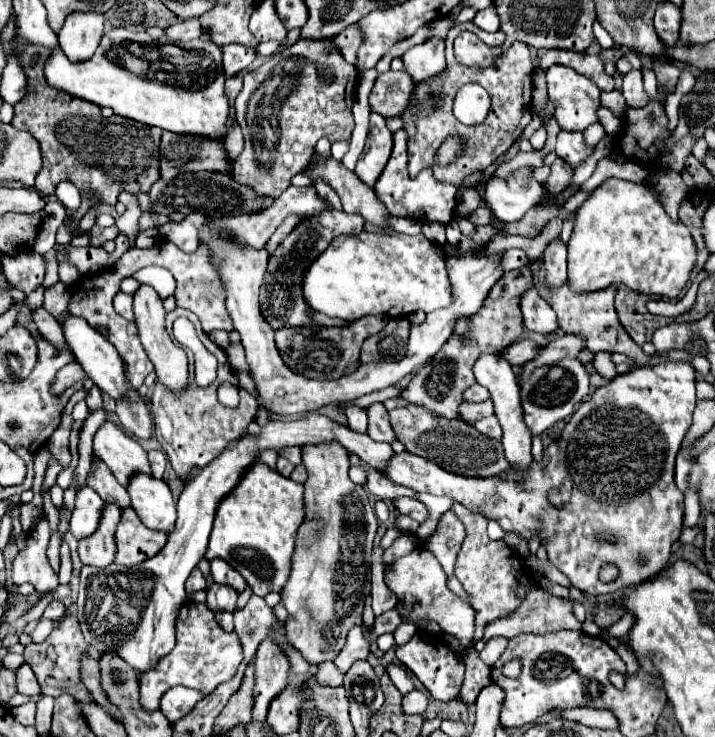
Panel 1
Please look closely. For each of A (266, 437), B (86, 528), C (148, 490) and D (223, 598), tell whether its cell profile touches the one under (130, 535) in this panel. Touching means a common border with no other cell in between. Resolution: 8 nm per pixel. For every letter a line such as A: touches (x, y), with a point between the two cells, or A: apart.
A: touches (146, 559)
B: apart
C: touches (144, 524)
D: apart

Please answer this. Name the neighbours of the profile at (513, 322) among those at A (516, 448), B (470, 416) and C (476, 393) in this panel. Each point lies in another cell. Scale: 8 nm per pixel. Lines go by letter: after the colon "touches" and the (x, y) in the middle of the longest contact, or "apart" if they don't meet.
A: touches (477, 360)
B: touches (459, 409)
C: touches (465, 390)

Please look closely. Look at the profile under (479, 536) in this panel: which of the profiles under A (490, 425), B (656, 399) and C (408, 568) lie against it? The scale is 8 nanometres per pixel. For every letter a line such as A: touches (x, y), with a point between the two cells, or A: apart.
A: apart
B: touches (472, 510)
C: touches (473, 622)

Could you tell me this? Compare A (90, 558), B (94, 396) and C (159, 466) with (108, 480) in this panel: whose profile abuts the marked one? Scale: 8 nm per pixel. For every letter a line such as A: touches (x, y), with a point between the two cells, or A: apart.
A: touches (114, 504)
B: apart
C: apart

